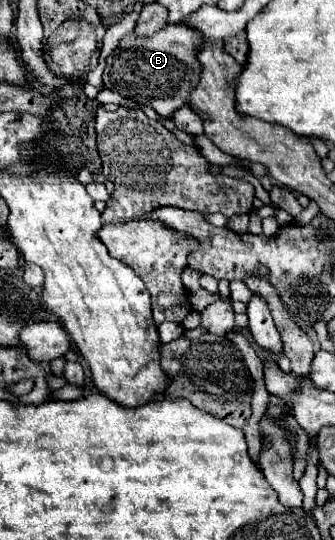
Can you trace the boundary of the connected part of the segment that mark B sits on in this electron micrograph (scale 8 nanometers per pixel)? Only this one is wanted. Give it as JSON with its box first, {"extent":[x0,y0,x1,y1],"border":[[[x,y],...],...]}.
{"extent":[103,24,203,118],"border":[[[167,24],[155,36],[145,38],[127,34],[117,44],[117,52],[123,52],[123,56],[105,58],[103,84],[121,96],[129,96],[151,106],[159,116],[171,118],[177,108],[185,106],[189,92],[199,82],[201,66],[199,60],[195,60],[195,50],[201,40],[203,36],[185,24]]]}

